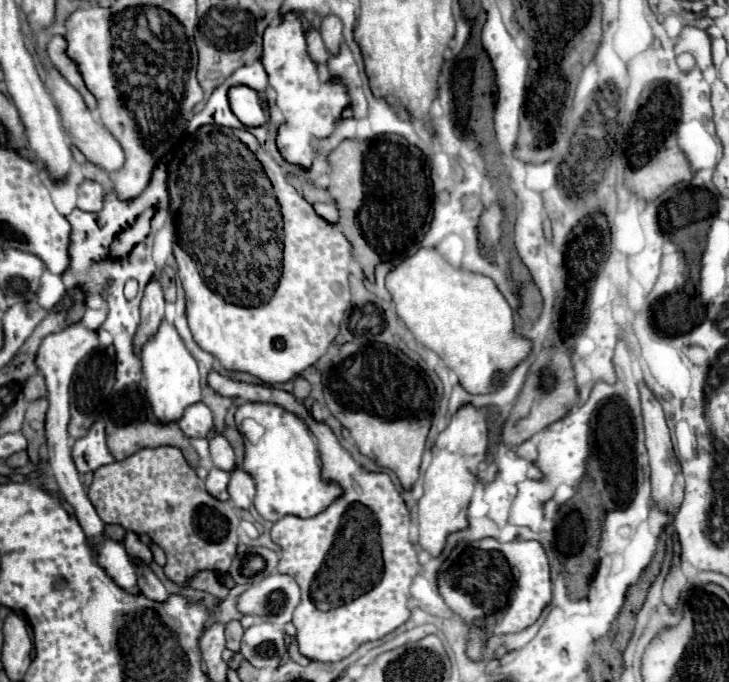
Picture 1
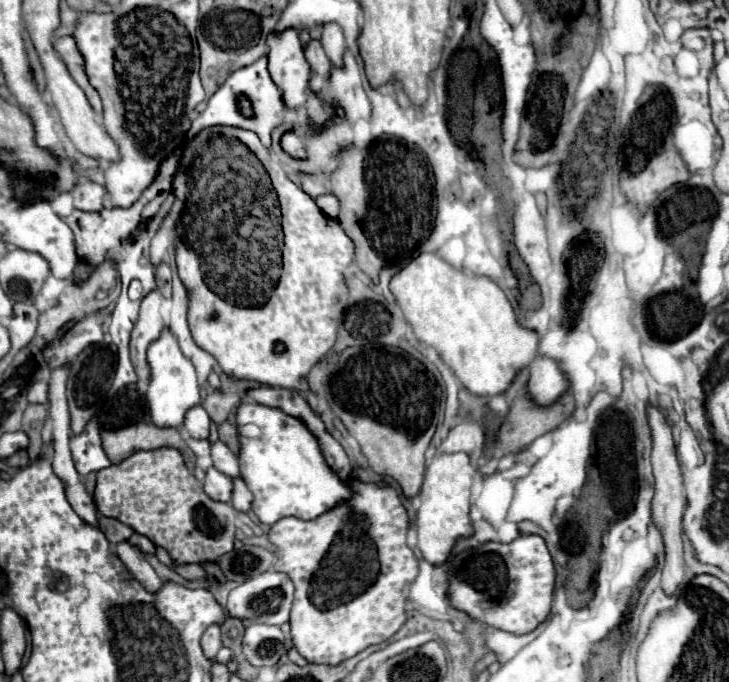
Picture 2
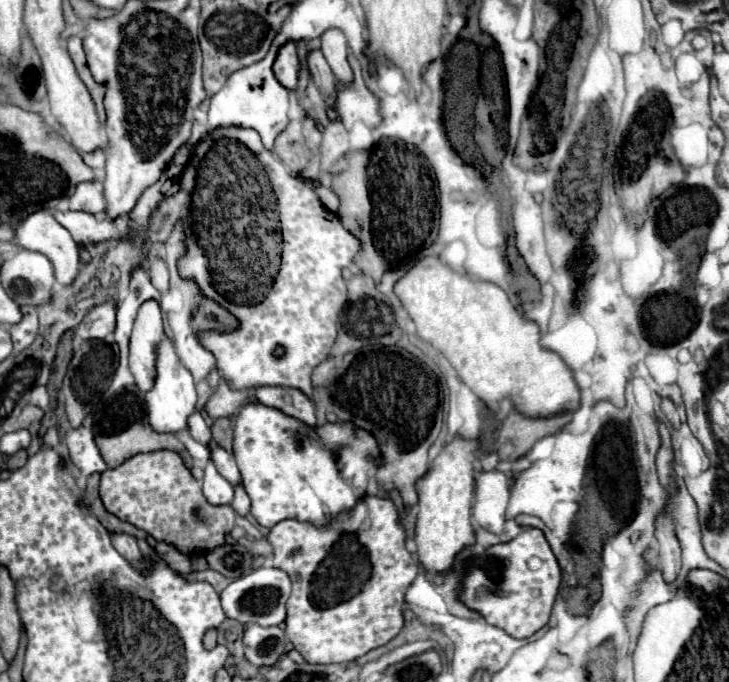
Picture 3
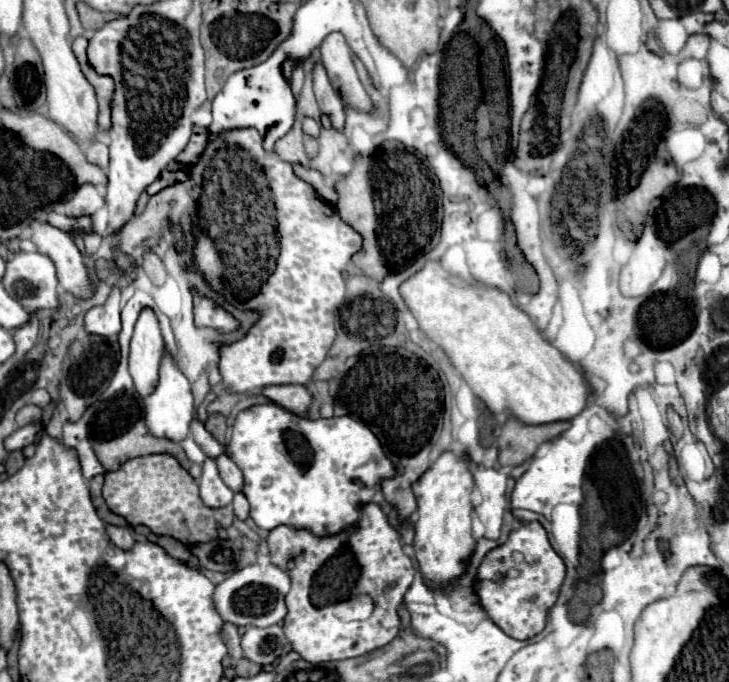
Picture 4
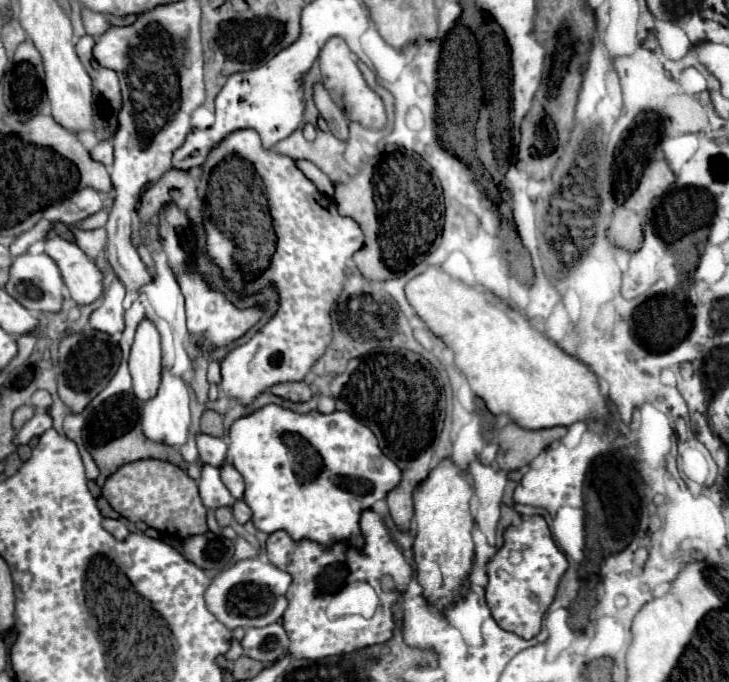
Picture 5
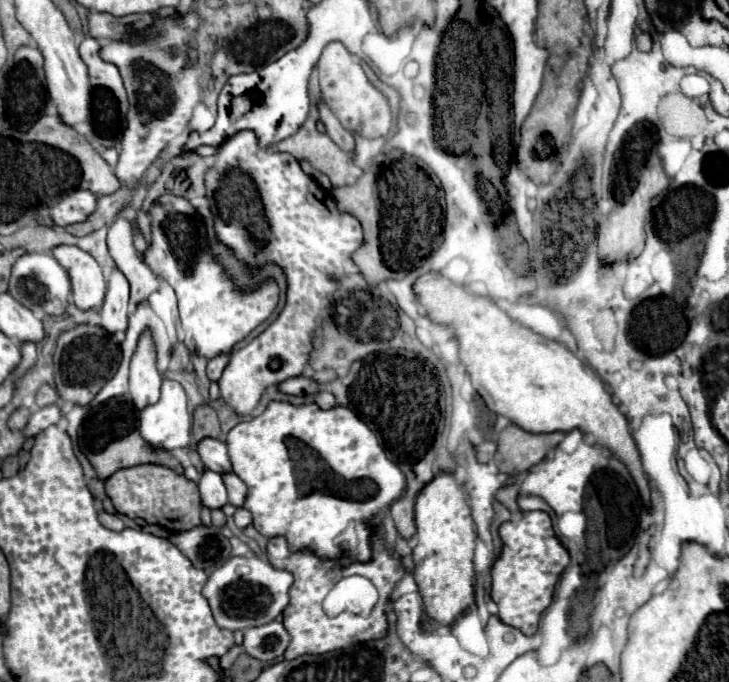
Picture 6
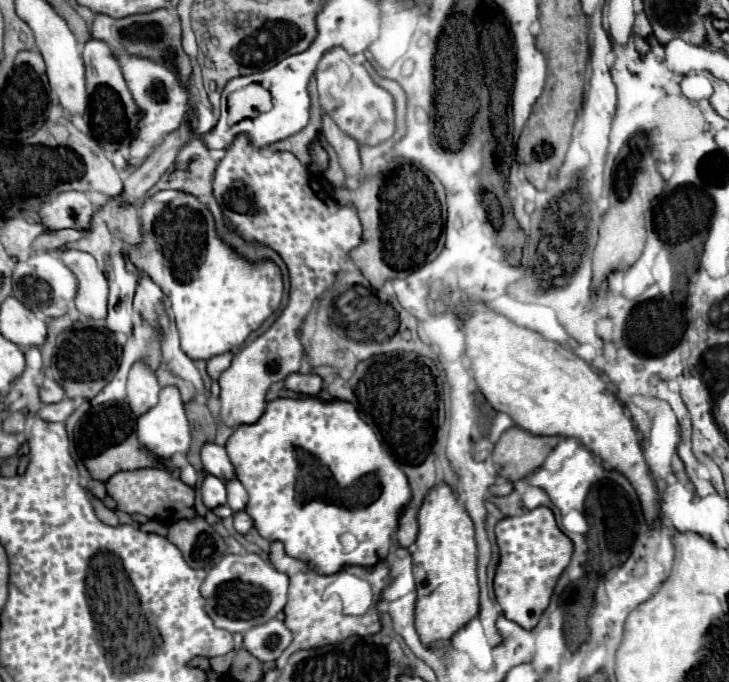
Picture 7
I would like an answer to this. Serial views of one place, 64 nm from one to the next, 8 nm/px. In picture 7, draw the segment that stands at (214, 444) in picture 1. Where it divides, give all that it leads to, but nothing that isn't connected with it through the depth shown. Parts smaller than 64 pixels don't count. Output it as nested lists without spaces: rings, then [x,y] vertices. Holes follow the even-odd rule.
[[[230,480],[230,482],[226,482],[226,488],[228,488],[228,506],[232,508],[232,512],[244,510],[246,502],[248,502],[248,494],[246,494],[244,486],[238,480]]]

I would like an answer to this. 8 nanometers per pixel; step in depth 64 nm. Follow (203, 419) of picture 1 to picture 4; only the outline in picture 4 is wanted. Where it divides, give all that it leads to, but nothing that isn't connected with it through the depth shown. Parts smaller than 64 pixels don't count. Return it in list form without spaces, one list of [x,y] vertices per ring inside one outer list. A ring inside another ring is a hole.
[[[194,420],[192,426],[190,426],[190,430],[192,430],[192,436],[194,436],[196,444],[202,448],[202,452],[204,452],[208,458],[216,460],[220,454],[226,452],[224,444],[220,444],[220,442],[202,426],[200,420]]]

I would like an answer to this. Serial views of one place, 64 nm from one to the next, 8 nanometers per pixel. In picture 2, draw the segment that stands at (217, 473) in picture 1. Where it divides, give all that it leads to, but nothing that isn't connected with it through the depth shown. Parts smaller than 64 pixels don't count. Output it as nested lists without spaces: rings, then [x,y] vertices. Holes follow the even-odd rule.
[[[208,468],[206,480],[204,480],[204,492],[216,502],[230,502],[230,498],[232,498],[232,478],[224,476],[216,468]]]

